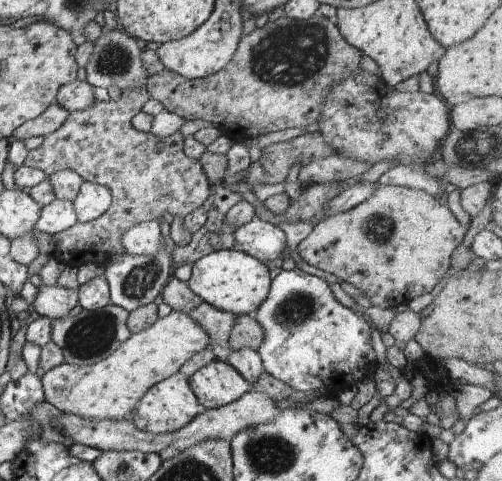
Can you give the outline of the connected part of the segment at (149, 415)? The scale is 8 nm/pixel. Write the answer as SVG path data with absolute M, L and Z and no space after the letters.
M179 371L153 385L140 400L139 406L132 414L131 420L136 429L152 435L168 435L186 427L205 408L198 403L196 395L189 384L189 378Z

